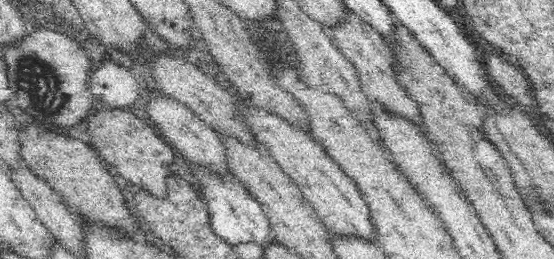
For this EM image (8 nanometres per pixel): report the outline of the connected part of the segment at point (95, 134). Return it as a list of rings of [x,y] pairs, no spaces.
[[[123,108],[98,110],[87,117],[87,132],[97,153],[118,171],[121,182],[143,189],[153,196],[167,197],[167,177],[173,169],[174,148],[163,142],[155,131],[133,111]]]

